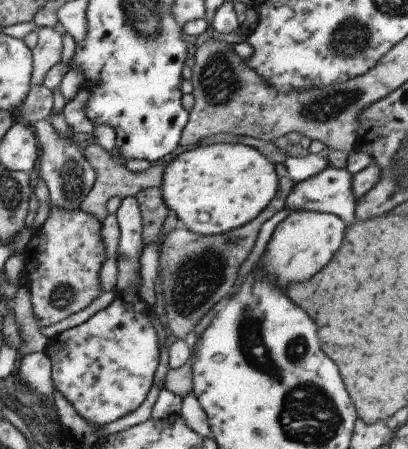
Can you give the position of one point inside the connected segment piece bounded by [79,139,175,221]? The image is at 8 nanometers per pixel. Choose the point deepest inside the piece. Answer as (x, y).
(112, 179)

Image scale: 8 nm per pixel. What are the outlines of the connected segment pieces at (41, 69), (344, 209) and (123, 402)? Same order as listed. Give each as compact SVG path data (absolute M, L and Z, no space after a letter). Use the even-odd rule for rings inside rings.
M41 27L35 30L37 43L32 48L32 73L30 74L30 86L37 87L42 84L48 70L59 63L61 56L61 34L53 27Z
M325 167L316 175L293 185L287 193L285 208L293 211L331 213L345 224L354 220L356 198L350 190L350 174L345 169Z
M135 287L124 288L122 295L117 292L117 288L114 288L114 291L116 291L115 296L106 308L99 310L83 323L75 327L68 328L67 330L64 330L54 336L48 337L46 346L43 349L43 352L49 357L50 360L50 375L54 390L65 398L65 400L73 407L73 410L75 410L75 412L83 420L98 426L103 426L111 421L121 418L122 416L128 415L143 402L143 399L149 392L153 374L155 374L155 368L157 368L159 360L159 344L157 343L157 334L155 333L150 313L151 310L156 313L155 315L157 316L157 311L159 311L158 303L154 303L152 306L147 305L147 303L145 303L145 301L143 301L143 299L139 296L138 288L136 289Z

